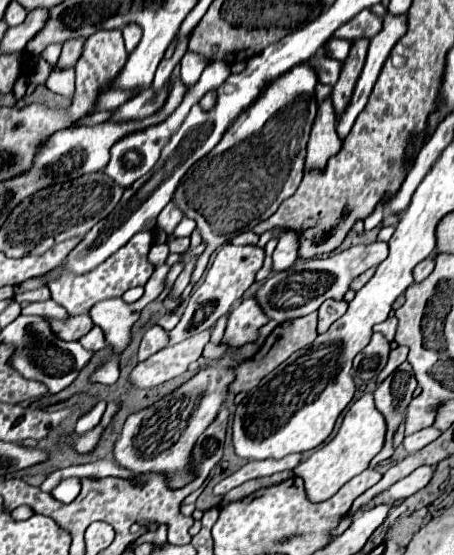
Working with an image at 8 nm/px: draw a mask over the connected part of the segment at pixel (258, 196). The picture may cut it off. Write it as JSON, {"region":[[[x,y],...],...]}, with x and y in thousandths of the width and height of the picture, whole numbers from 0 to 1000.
{"region":[[[661,115],[661,123],[643,123],[643,130],[630,130],[626,137],[617,137],[617,144],[604,144],[595,159],[573,173],[573,180],[564,180],[564,187],[555,187],[524,209],[524,216],[502,231],[502,241],[493,241],[485,259],[458,281],[449,281],[449,288],[436,292],[396,328],[383,364],[414,393],[423,393],[436,404],[436,414],[454,440],[454,450],[436,465],[436,476],[423,492],[423,510],[438,506],[471,450],[480,450],[524,418],[555,414],[568,400],[595,393],[608,382],[612,368],[621,368],[652,346],[670,317],[674,259],[696,209],[696,180],[687,180],[692,155],[696,130],[678,115]]]}

